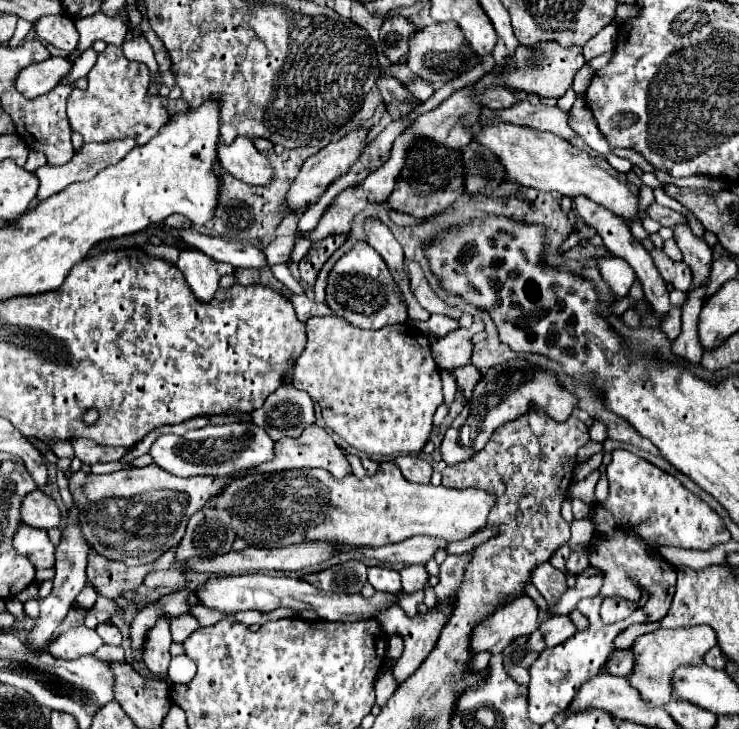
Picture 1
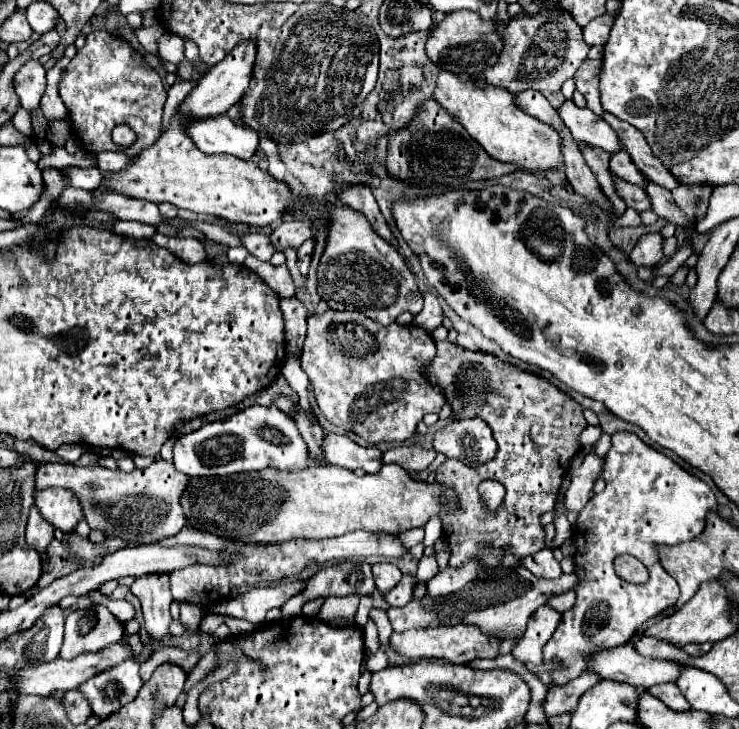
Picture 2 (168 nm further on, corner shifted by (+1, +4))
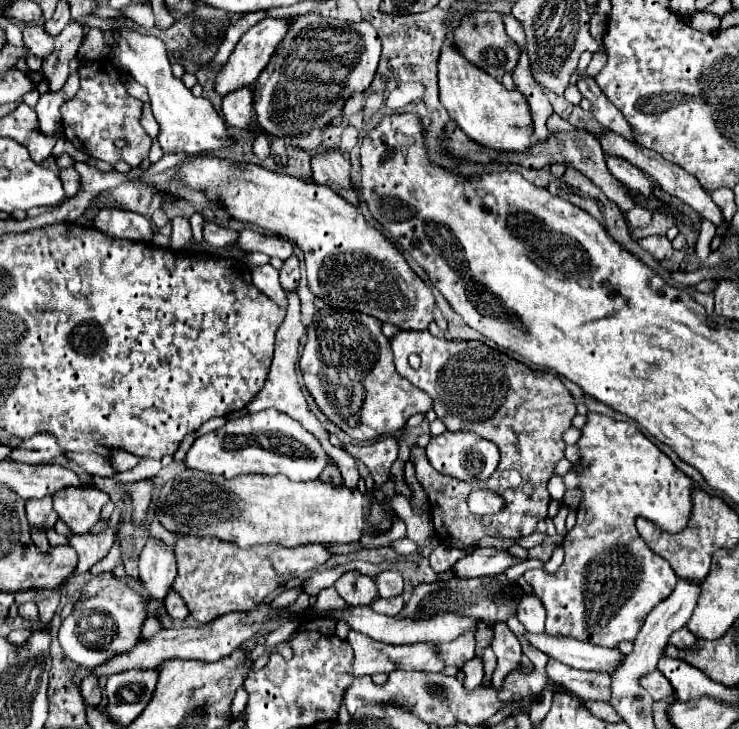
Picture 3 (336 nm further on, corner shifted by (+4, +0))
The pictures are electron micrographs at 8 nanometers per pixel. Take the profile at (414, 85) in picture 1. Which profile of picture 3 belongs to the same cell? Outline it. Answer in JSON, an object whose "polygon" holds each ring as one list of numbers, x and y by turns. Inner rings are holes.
{"polygon":[[455,44,443,46,439,54,439,98,451,120,455,120,471,140,505,152,525,152,531,146,533,126,525,96,521,92,503,88,503,84,493,76,475,64,469,64]]}

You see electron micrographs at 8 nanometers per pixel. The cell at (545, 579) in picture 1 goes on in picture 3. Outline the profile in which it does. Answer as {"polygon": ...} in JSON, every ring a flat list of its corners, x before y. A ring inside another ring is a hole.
{"polygon":[[547,536,547,540,545,542,541,542,539,546,535,546,535,548,531,548,531,550,527,550,529,552,529,558,541,558,541,560,549,560,551,558,551,554,553,554,553,550,555,550,555,540,553,538,549,538]]}

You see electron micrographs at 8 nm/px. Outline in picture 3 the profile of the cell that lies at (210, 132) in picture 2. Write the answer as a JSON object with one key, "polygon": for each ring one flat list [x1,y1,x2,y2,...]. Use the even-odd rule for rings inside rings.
{"polygon":[[115,28,113,30,113,46,109,50,109,58,117,70,129,72,139,84,145,84,151,98,151,108,155,114,155,120,159,122,159,146,163,154,197,154,201,150,217,150,217,148,229,148,233,142,227,140,227,124,223,118,215,112,211,102,207,98,195,98,185,84,173,76,169,52,161,38,139,34,135,30,127,28]]}

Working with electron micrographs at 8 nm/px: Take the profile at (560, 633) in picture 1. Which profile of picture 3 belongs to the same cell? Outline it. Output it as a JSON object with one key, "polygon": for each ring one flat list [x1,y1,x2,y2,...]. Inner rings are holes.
{"polygon":[[525,594,517,604,517,618,529,632,545,630,545,608,541,600,533,594]]}

